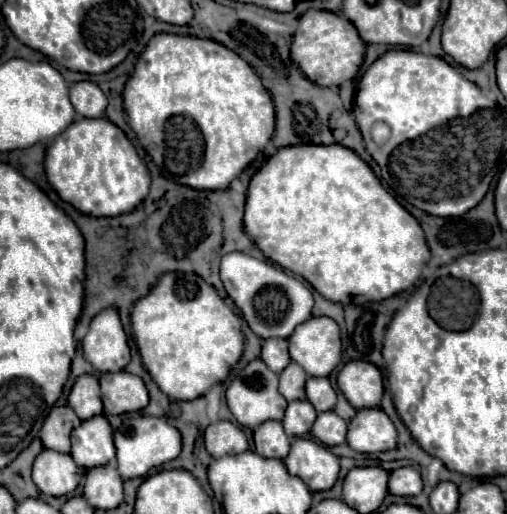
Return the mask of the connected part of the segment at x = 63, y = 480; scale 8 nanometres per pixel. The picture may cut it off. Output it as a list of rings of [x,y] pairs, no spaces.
[[[43,449],[33,463],[33,483],[47,497],[63,497],[81,481],[81,469],[73,463],[71,455]]]

